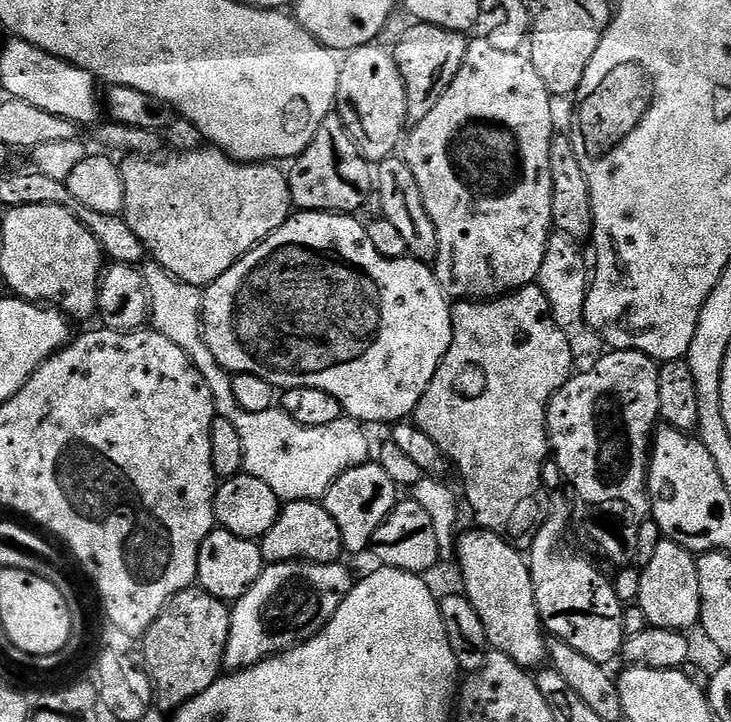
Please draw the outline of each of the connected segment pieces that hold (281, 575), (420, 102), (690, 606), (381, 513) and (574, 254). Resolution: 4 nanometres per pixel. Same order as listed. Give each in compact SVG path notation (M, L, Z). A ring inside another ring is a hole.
M309 560L267 565L258 582L254 582L254 586L250 586L250 590L231 605L225 669L249 668L317 636L332 621L338 606L342 606L346 594L350 594L352 589L354 576L342 565L340 562L312 564Z
M413 23L413 28L408 28L400 36L400 41L394 47L396 66L402 76L408 99L409 125L415 126L430 114L430 110L442 98L442 94L454 82L462 62L466 58L470 40L463 31L444 29L427 23Z
M665 540L658 542L654 558L643 565L641 592L638 607L646 614L649 625L654 628L669 628L675 632L689 630L700 622L700 587L698 586L697 557L688 552L678 542Z
M379 462L359 464L343 472L322 497L324 509L334 518L338 534L342 534L344 552L365 552L372 546L374 530L386 522L398 502L398 489L394 478L382 470Z
M553 231L546 242L546 258L542 258L542 270L538 277L540 289L550 302L550 310L556 319L556 325L560 327L562 334L566 334L577 357L591 354L593 340L591 335L580 336L586 332L584 307L590 287L590 264L589 261L588 264L584 261L584 252L580 248L583 247L566 234Z

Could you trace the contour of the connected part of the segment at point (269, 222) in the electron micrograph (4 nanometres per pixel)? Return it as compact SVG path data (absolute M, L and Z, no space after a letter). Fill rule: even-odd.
M203 147L192 148L189 152L172 152L159 158L132 154L119 161L124 191L122 217L128 228L144 244L147 255L152 256L151 259L165 272L201 290L222 278L230 266L274 235L294 212L288 173L283 167L272 162L241 164L219 148Z

